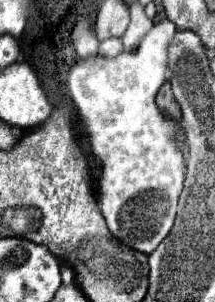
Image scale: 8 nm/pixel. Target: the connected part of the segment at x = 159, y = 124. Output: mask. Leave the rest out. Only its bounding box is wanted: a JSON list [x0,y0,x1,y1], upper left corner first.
[68,20,184,254]

